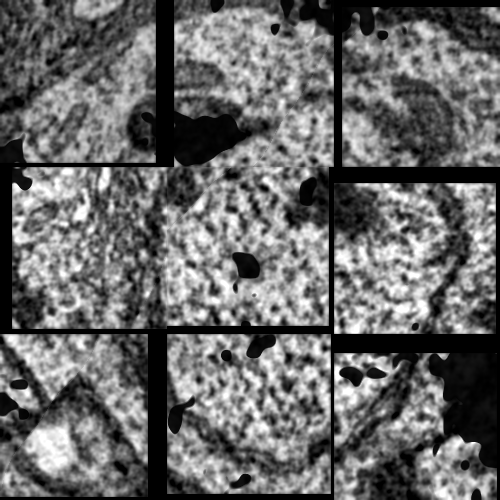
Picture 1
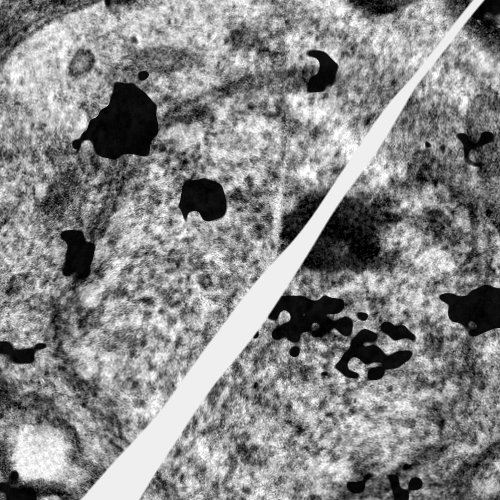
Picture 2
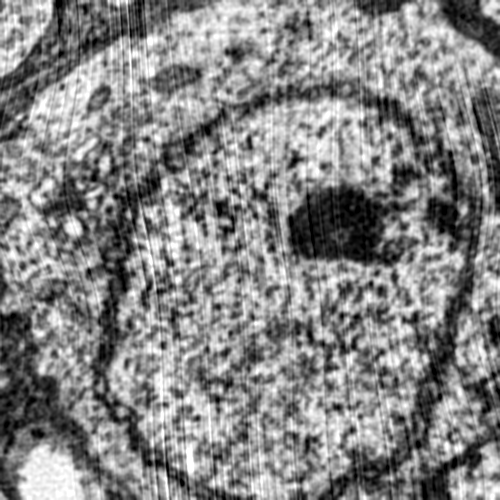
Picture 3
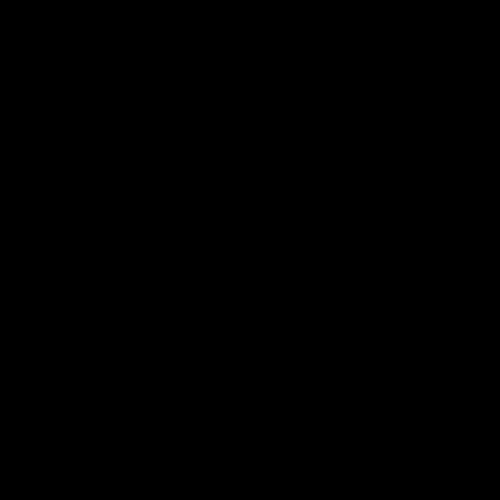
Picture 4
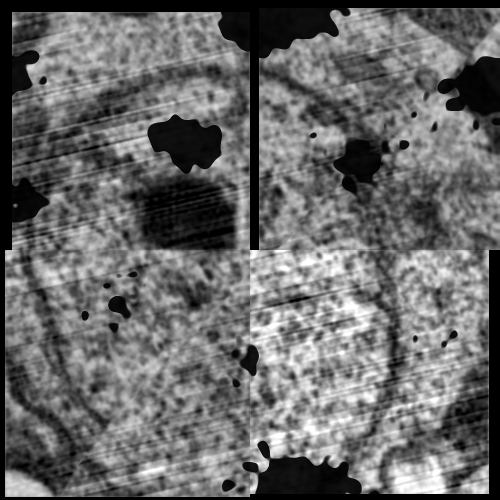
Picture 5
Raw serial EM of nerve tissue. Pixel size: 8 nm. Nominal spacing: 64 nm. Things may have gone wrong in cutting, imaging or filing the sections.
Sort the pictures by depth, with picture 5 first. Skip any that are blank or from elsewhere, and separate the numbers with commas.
5, 2, 3, 1

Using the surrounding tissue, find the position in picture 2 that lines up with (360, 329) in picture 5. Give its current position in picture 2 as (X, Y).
(95, 304)

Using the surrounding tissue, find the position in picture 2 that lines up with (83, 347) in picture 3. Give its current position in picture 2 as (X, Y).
(46, 332)

